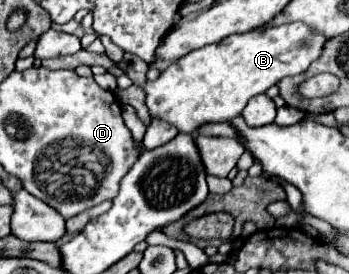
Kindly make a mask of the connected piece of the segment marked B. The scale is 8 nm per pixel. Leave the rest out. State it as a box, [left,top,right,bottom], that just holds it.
[145,23,327,133]

